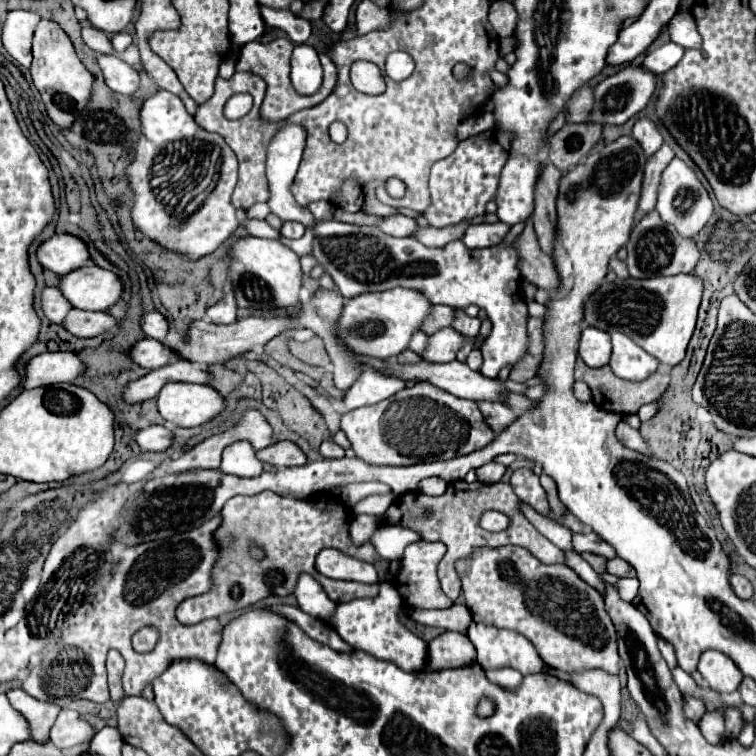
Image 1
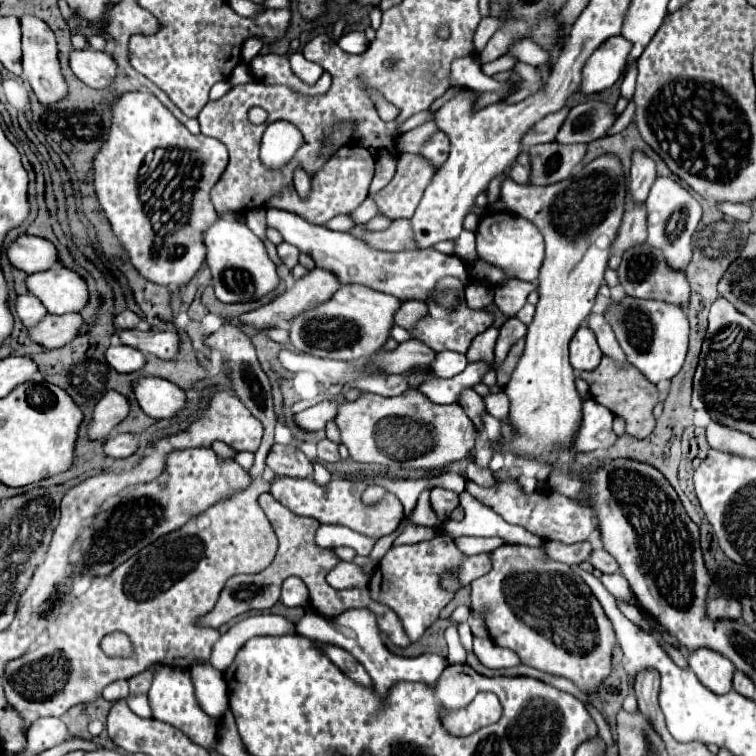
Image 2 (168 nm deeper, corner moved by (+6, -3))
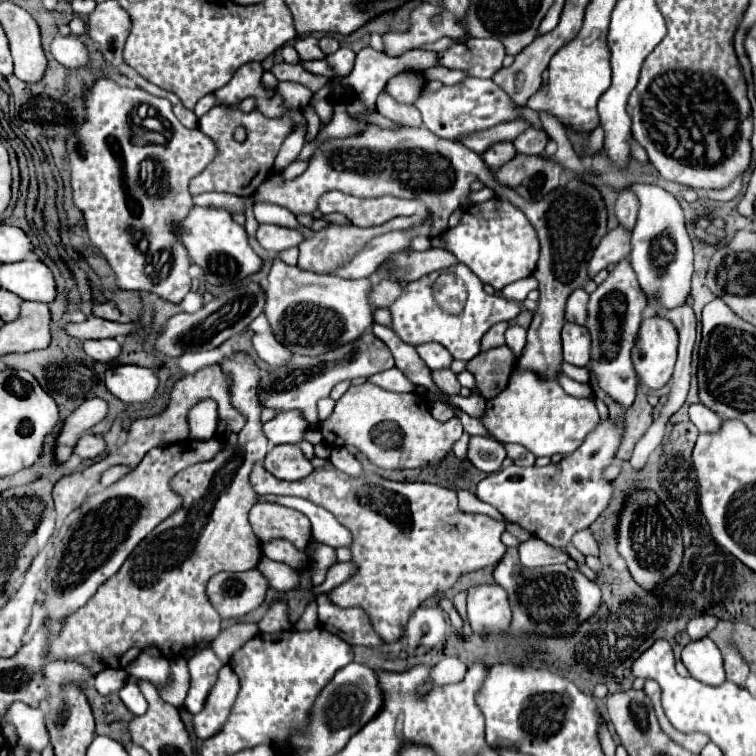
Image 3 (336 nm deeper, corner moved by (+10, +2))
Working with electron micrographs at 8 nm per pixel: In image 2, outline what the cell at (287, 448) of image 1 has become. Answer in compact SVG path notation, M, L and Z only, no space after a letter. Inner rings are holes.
M275 444L267 456L267 466L277 476L289 478L305 478L307 474L313 472L313 464L309 462L309 458L291 444L289 446Z

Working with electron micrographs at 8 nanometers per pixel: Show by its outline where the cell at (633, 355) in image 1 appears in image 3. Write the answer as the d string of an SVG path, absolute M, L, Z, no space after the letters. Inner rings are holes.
M575 289L569 295L567 305L565 305L565 321L573 321L573 323L579 323L579 325L585 325L587 301L589 301L589 295L583 289Z

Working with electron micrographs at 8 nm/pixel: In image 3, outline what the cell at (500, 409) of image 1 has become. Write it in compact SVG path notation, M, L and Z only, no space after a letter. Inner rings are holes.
M439 369L439 371L431 371L431 377L433 377L433 383L447 395L457 395L461 385L455 377L455 373L451 369Z

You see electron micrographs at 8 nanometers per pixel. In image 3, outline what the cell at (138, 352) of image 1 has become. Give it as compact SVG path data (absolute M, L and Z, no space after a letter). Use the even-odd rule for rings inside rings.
M99 339L99 341L83 341L83 349L95 361L111 361L121 353L121 345L117 339Z

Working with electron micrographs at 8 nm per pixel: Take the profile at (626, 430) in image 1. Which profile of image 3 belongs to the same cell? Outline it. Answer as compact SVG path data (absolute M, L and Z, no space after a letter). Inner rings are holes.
M515 367L509 385L485 405L483 427L501 443L519 443L537 457L573 453L593 425L599 423L597 407L591 399L567 395L555 379L545 379L531 369Z

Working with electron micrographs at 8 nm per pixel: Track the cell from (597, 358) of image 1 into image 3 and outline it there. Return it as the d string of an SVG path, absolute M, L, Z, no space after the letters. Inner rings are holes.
M565 323L561 331L561 343L563 343L563 361L585 367L591 357L591 339L589 331L583 325Z

